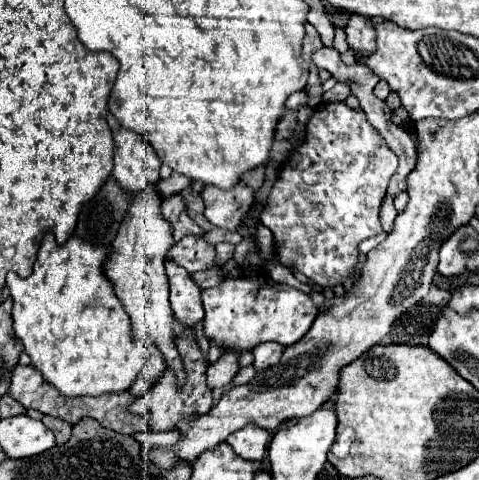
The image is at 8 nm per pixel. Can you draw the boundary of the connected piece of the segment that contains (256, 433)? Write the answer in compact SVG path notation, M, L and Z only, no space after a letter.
M248 424L246 428L230 434L226 442L232 446L232 450L246 460L262 460L266 454L266 446L272 432L258 428L256 424Z

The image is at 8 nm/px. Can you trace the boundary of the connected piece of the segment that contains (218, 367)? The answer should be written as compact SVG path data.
M224 352L218 362L214 362L214 364L208 366L206 384L210 388L228 386L236 372L238 372L238 356L234 356L234 352Z

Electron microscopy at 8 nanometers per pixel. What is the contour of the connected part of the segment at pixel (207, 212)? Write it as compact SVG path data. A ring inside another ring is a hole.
M242 182L232 190L206 186L202 190L202 200L204 216L208 218L210 224L224 230L238 230L242 218L246 216L254 202L254 192Z

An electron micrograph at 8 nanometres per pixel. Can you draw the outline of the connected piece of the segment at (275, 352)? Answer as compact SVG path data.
M276 342L258 344L258 348L252 350L252 354L254 354L254 368L260 372L264 368L270 368L270 366L278 364L280 358L282 358L282 352L284 352L282 344L276 344Z

